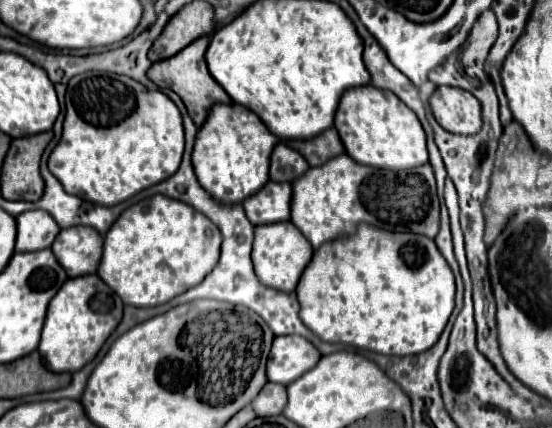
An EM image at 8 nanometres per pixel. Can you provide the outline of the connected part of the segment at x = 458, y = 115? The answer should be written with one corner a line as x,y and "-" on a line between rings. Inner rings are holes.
436,87
430,105
436,121
446,131
456,135
480,133
484,123
482,105
472,93
454,87

